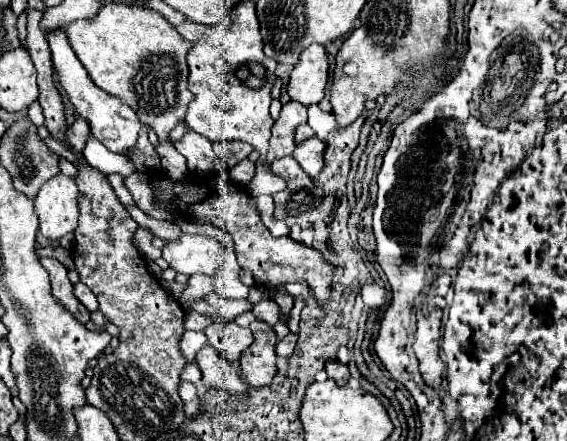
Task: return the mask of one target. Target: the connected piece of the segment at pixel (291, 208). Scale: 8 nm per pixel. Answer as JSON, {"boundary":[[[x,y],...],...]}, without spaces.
{"boundary":[[[294,157],[274,159],[272,171],[288,181],[288,187],[274,195],[274,215],[282,219],[288,227],[312,227],[310,211],[320,205],[320,197],[314,191],[314,181],[304,173],[304,169],[298,165]]]}

